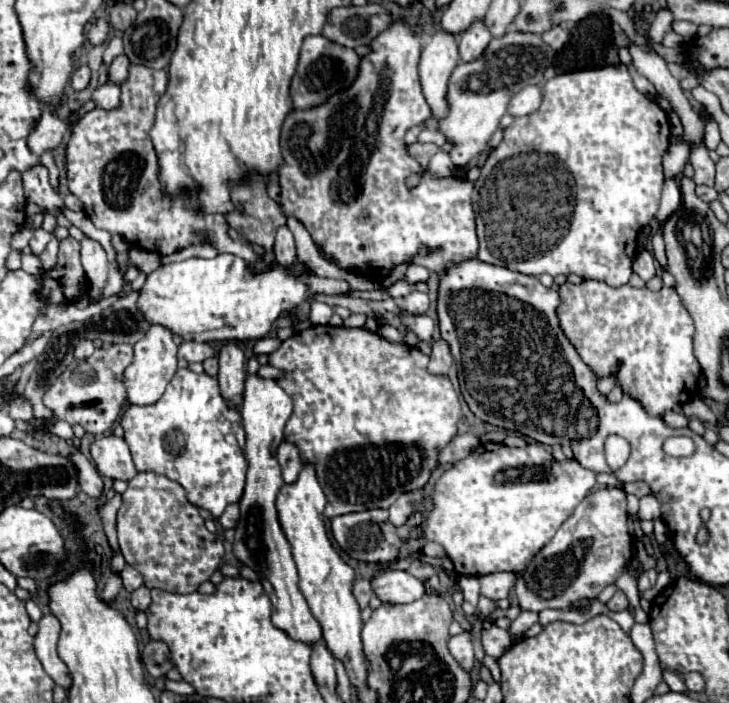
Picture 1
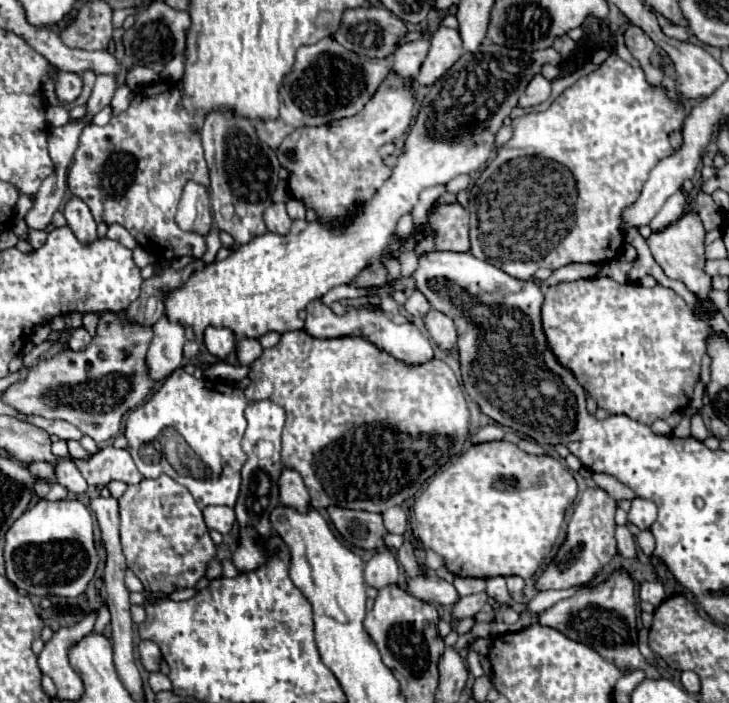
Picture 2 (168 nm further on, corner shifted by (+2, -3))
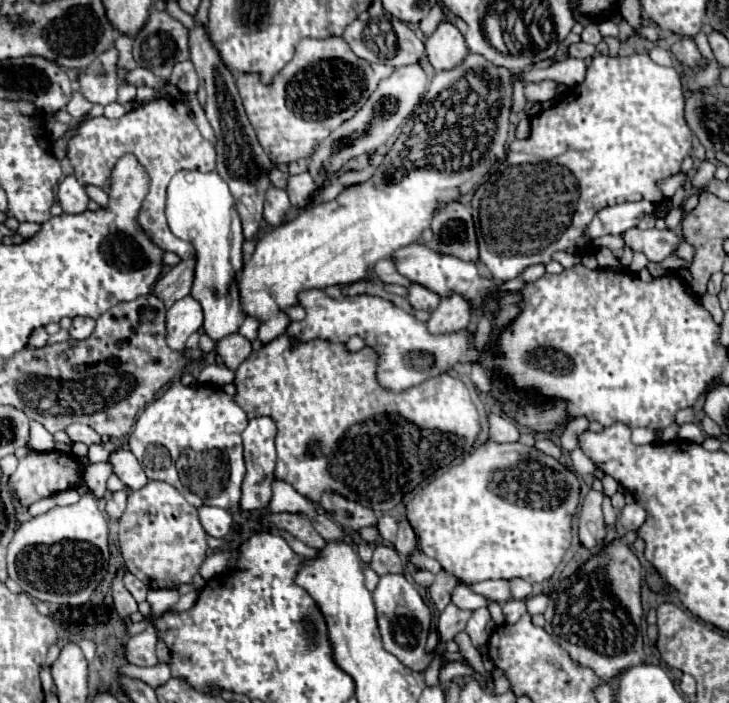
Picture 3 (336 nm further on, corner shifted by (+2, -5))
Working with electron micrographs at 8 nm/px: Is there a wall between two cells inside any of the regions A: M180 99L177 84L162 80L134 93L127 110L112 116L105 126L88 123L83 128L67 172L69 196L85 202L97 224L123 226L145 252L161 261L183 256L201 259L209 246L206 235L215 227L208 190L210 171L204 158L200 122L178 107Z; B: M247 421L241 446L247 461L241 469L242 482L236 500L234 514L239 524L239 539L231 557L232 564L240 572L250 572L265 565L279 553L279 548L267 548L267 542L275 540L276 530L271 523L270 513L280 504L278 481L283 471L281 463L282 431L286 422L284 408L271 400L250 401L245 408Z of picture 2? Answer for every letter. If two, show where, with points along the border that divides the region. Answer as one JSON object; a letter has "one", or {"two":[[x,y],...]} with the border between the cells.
{"A":{"two":[[207,189],[191,180],[182,189],[175,214],[176,223],[183,229],[206,234]]},"B":"one"}

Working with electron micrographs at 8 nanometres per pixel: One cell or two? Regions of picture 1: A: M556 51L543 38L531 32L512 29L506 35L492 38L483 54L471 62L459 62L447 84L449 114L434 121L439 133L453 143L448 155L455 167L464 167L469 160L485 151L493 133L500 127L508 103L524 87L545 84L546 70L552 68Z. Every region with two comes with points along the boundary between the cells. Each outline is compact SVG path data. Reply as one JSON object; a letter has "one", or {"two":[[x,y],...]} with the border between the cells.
{"A":"one"}

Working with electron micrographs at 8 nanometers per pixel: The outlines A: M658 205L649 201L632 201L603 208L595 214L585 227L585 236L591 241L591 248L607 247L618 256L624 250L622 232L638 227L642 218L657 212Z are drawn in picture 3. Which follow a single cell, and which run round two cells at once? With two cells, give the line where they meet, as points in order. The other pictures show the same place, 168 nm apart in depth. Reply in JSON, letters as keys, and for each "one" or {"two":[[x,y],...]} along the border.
{"A":{"two":[[619,235],[600,235],[591,242]]}}

